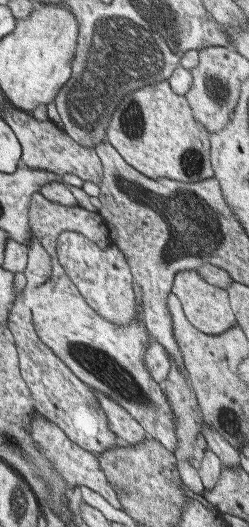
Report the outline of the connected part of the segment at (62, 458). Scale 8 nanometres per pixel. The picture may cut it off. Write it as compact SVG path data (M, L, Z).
M37 414L34 419L32 429L34 438L38 441L43 452L56 467L56 470L66 479L67 487L73 490L75 487L85 486L103 497L113 508L121 509L120 497L112 488L112 483L108 480L103 471L100 459L93 455L93 452L83 449L77 445L56 423L50 422L43 414Z

